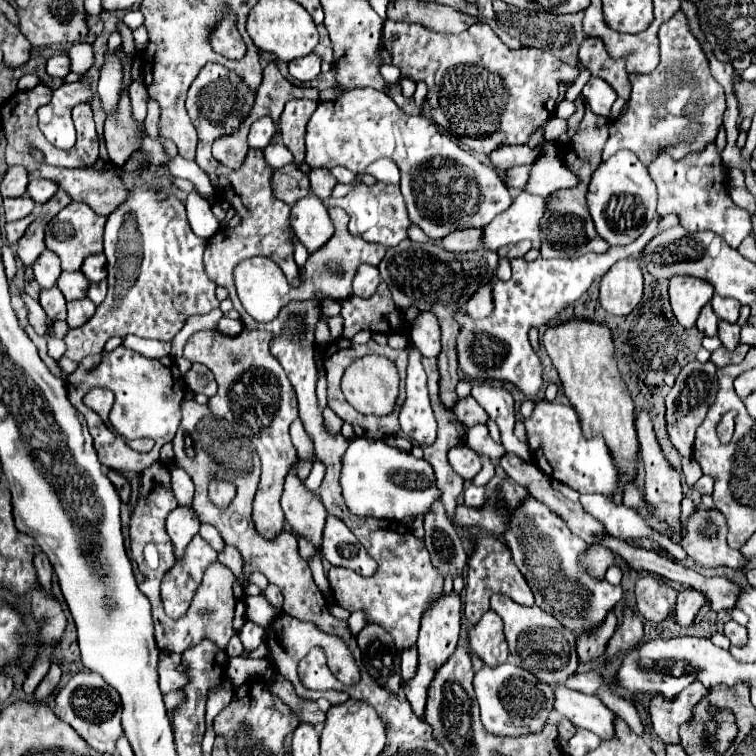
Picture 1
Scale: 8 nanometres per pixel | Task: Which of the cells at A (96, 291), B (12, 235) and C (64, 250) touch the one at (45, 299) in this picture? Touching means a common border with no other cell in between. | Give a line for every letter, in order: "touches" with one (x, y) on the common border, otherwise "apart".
A: apart
B: apart
C: apart

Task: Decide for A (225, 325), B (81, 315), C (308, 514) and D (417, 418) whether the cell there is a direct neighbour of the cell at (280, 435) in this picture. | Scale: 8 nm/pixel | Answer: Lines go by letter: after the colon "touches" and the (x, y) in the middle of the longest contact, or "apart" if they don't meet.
A: touches (228, 335)
B: apart
C: touches (282, 493)
D: apart

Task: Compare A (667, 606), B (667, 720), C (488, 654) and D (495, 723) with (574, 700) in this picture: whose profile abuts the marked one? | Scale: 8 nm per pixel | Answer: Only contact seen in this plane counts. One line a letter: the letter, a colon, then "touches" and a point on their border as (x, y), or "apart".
A: apart
B: apart
C: apart
D: touches (554, 697)

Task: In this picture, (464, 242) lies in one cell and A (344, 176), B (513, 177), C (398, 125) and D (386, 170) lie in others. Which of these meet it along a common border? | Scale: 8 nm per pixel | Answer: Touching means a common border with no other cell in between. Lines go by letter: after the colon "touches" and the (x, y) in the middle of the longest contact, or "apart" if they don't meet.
A: apart
B: apart
C: touches (460, 228)
D: apart

